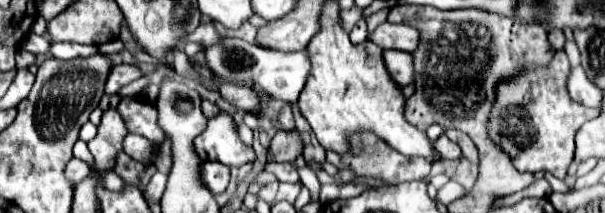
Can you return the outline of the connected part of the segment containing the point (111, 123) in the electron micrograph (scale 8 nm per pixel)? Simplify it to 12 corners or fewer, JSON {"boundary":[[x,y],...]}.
{"boundary":[[108,109],[88,141],[96,167],[112,169],[128,129]]}

